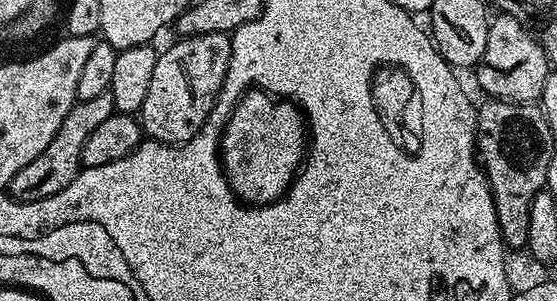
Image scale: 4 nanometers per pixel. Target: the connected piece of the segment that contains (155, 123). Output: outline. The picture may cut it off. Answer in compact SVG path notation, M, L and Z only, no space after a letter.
M225 33L185 35L175 40L156 57L154 73L150 76L150 90L138 118L143 134L160 143L177 145L190 141L210 117L232 56L232 41Z

